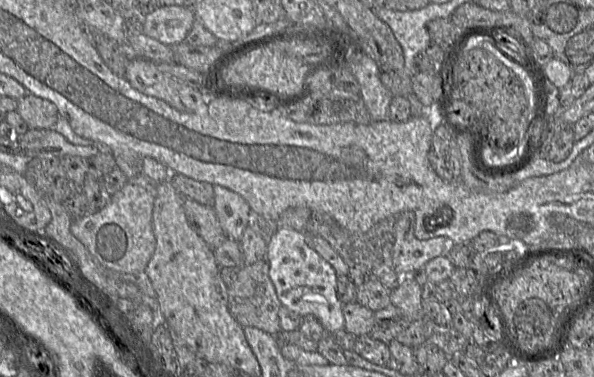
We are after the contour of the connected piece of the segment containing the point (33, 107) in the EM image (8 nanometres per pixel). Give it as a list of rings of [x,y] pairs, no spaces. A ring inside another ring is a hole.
[[[29,93],[18,100],[16,112],[29,129],[39,130],[52,129],[60,116],[55,104]]]

